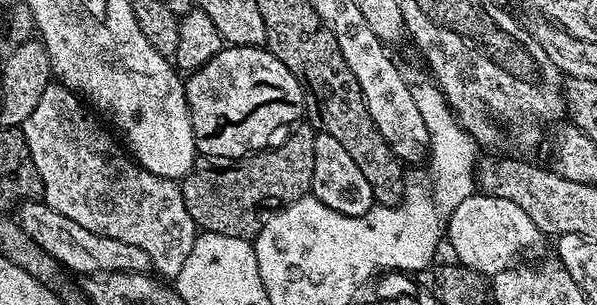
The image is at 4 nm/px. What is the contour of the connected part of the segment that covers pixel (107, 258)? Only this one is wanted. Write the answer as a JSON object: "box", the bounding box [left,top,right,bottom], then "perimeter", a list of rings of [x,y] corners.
{"box":[18,201,150,277],"perimeter":[[[29,201],[19,204],[18,222],[20,228],[26,232],[32,240],[36,242],[42,249],[46,249],[46,253],[50,253],[50,257],[54,257],[61,268],[77,271],[80,277],[96,277],[104,273],[114,271],[134,271],[144,273],[149,270],[150,264],[146,253],[142,253],[142,249],[136,248],[135,245],[126,245],[126,241],[114,241],[110,237],[102,237],[98,233],[90,233],[90,229],[82,229],[82,225],[78,225],[78,221],[70,221],[70,217],[62,217],[62,213],[58,213],[54,209],[50,209],[48,204],[43,201]]]}

